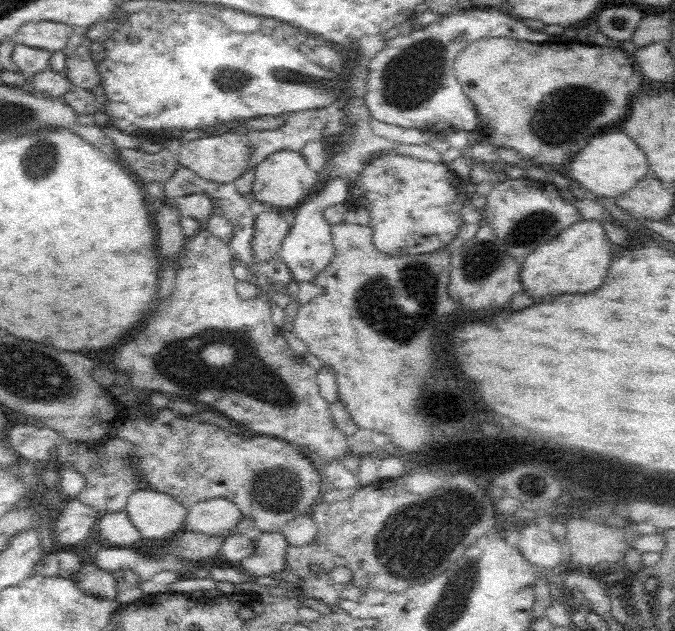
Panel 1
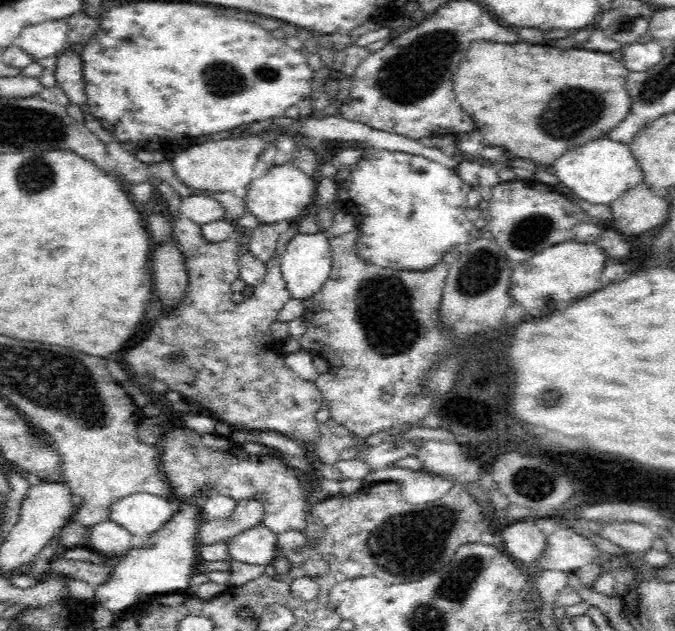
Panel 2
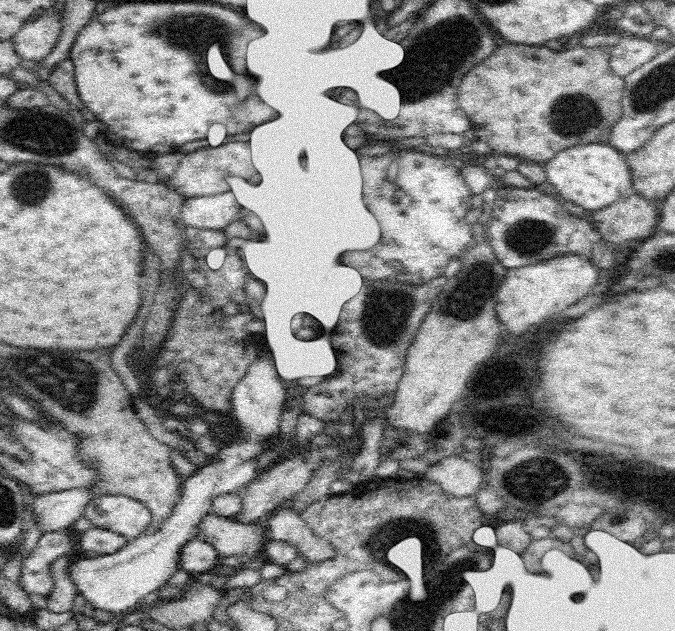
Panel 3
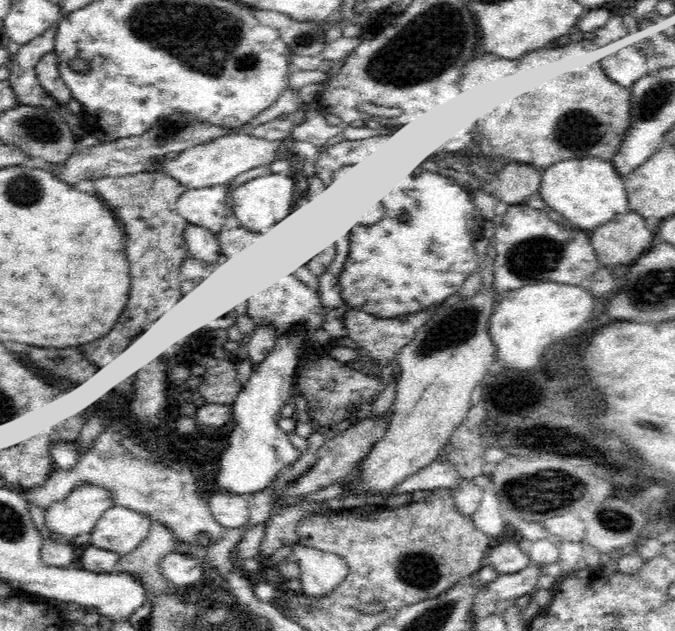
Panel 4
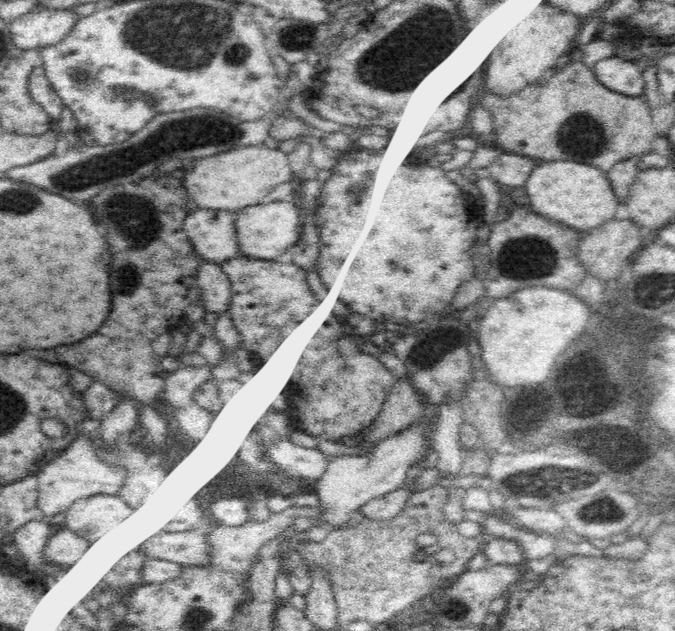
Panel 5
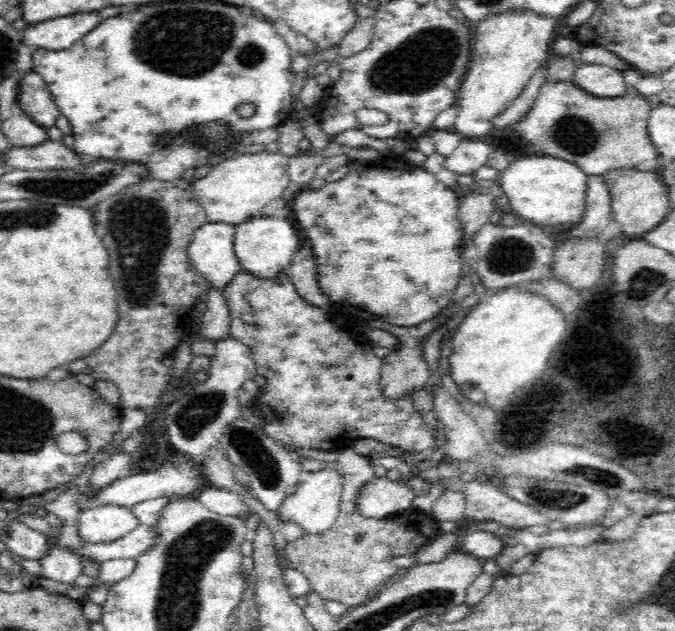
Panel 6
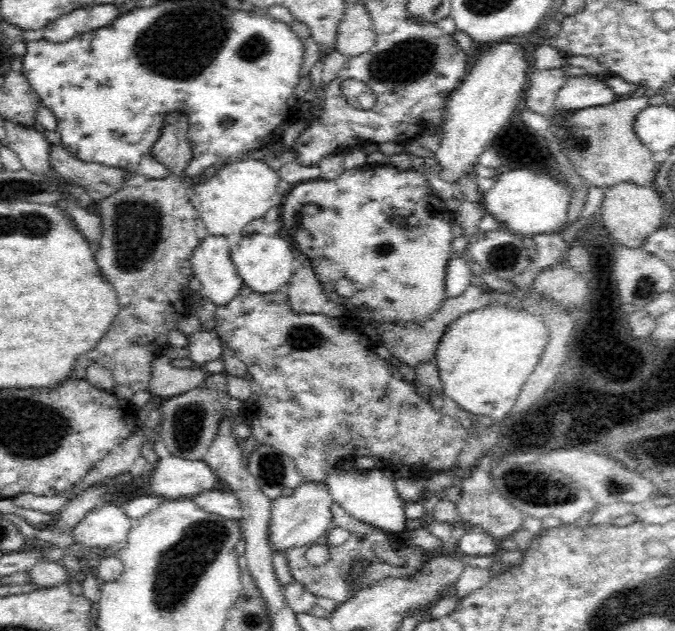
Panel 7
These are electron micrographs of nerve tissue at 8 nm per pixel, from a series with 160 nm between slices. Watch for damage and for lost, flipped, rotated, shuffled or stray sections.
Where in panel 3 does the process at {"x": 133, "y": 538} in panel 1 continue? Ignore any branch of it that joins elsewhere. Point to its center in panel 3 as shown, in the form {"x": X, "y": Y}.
{"x": 97, "y": 542}

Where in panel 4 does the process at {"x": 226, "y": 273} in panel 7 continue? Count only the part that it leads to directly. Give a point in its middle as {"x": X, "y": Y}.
{"x": 209, "y": 207}

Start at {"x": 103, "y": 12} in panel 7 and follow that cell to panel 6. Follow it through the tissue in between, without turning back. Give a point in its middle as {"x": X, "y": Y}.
{"x": 58, "y": 34}

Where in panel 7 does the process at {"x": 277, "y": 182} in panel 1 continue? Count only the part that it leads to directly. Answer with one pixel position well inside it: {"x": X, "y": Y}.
{"x": 265, "y": 262}

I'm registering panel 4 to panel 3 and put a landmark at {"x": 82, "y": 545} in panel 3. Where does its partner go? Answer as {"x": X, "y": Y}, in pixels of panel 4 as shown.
{"x": 89, "y": 557}

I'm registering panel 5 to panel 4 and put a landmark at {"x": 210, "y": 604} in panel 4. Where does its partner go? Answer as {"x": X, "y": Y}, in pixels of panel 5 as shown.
{"x": 215, "y": 604}

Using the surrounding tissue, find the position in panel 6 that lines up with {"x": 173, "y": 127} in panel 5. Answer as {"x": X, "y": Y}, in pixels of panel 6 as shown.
{"x": 181, "y": 133}

